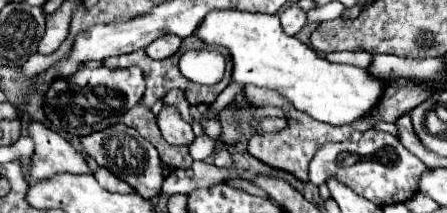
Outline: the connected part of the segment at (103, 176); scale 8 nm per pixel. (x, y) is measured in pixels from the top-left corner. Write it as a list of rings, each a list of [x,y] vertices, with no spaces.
[[[99,166],[97,170],[95,170],[95,174],[93,174],[95,178],[97,178],[97,182],[105,188],[105,190],[109,190],[109,192],[119,192],[119,194],[133,194],[133,188],[131,186],[127,186],[123,180],[119,180],[115,174],[111,174],[109,170],[105,170],[103,166]]]

